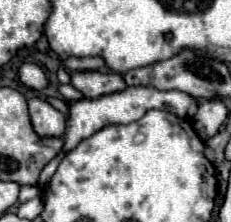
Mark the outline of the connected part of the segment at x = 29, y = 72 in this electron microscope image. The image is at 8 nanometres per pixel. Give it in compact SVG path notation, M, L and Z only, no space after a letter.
M22 63L18 69L18 77L24 85L30 85L32 89L44 89L46 87L46 77L36 63Z

